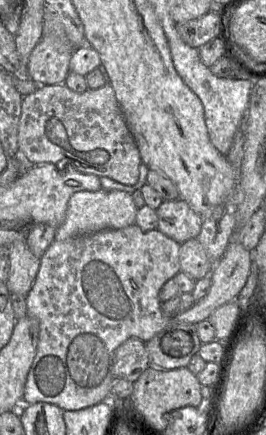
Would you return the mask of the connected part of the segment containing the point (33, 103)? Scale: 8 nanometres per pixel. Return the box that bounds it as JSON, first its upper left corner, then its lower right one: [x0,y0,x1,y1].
[18,83,141,185]

